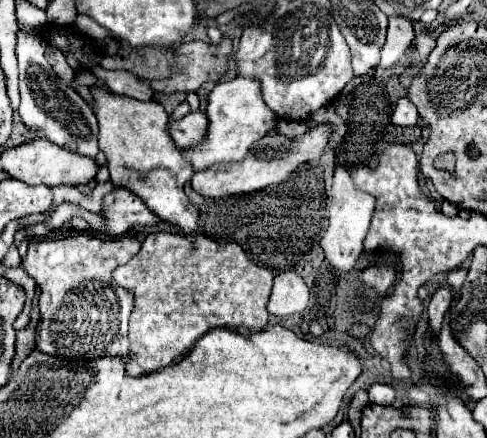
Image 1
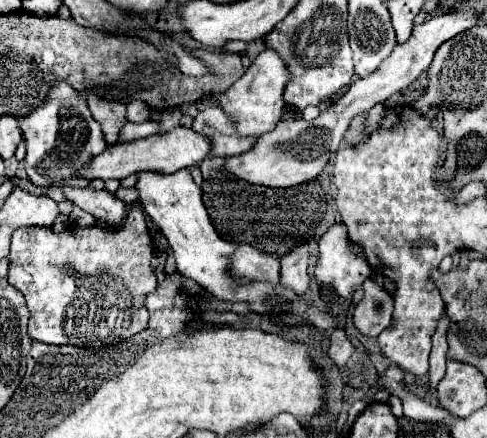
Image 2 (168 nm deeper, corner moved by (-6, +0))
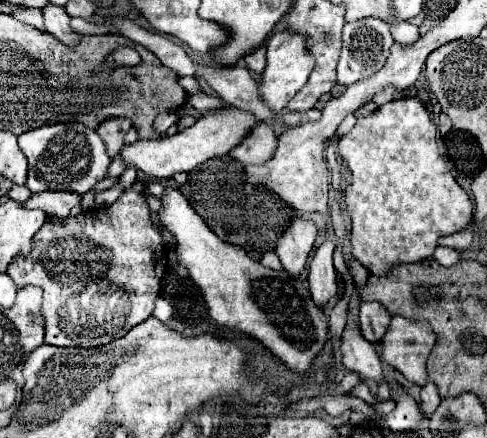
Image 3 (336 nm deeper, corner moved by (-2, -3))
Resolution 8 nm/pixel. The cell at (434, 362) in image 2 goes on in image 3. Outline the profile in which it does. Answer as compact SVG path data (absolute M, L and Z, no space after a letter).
M427 380L427 384L421 388L421 410L423 410L423 414L429 416L431 412L435 412L439 402L441 402L441 396L439 396L439 390L435 388L435 382Z

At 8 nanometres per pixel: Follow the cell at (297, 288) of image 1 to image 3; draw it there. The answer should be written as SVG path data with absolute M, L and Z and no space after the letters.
M295 218L289 230L279 238L275 252L289 276L299 276L305 270L315 236L317 228L313 222Z

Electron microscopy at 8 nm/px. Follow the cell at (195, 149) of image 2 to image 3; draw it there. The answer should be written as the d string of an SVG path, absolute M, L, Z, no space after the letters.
M229 106L221 112L205 114L193 126L177 132L175 136L161 136L157 140L137 140L135 144L125 144L119 156L127 164L127 168L141 170L151 178L171 178L179 172L191 172L209 158L225 156L233 146L237 146L243 140L243 136L251 130L255 122L257 118L249 112L241 112Z

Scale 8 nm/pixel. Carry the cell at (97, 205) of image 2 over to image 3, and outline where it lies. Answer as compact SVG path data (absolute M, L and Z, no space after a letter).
M39 192L25 202L27 208L39 208L49 216L57 216L57 218L67 218L69 210L79 204L81 204L81 196L75 196L71 192Z

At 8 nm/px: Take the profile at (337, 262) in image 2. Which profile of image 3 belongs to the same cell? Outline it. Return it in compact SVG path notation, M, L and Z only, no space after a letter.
M325 240L309 266L309 290L313 296L313 302L321 308L327 302L331 302L337 292L339 292L339 280L337 280L337 272L333 268L333 242Z

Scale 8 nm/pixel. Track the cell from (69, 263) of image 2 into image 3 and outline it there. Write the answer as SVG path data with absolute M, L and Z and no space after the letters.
M135 182L109 208L87 210L87 214L79 216L49 218L33 236L31 252L17 256L11 268L7 268L17 288L27 284L43 288L41 316L45 318L45 344L79 348L111 344L153 314L153 302L159 296L161 276L165 272L165 256L161 234L151 224L145 194L149 194L149 190L143 182Z

